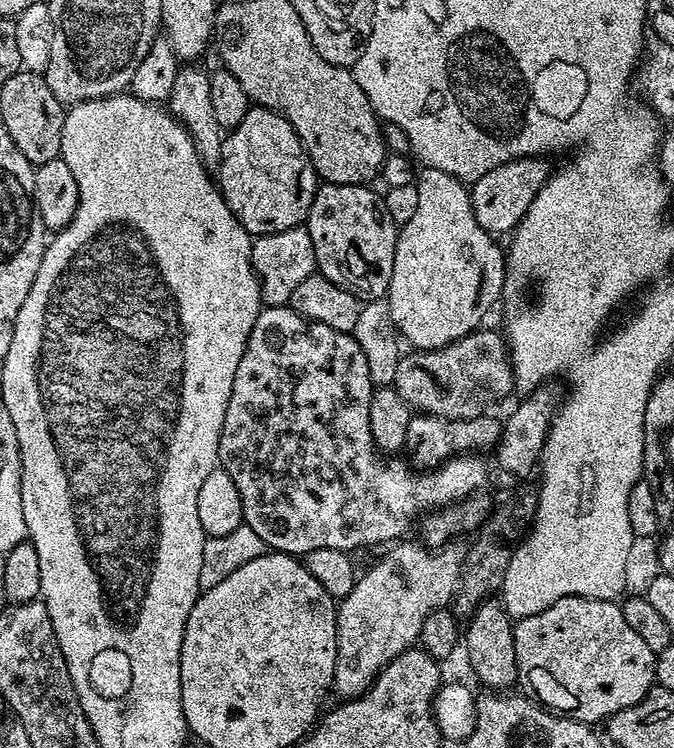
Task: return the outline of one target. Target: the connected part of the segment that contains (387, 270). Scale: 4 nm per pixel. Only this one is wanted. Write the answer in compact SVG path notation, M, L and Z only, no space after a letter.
M321 183L306 221L319 275L330 278L342 290L350 290L362 302L387 297L398 235L398 225L390 218L381 193L370 189L362 184Z

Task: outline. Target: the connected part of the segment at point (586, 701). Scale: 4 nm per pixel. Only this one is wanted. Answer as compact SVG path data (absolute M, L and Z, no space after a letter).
M567 596L538 614L519 617L512 625L512 633L519 683L524 683L529 688L527 691L545 709L563 714L570 720L596 726L600 719L601 723L605 718L618 714L618 710L626 710L642 702L644 695L654 687L656 653L642 642L634 626L626 622L619 603L591 600L588 596Z

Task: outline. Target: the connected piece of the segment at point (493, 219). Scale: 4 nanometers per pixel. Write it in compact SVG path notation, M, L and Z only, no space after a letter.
M525 156L523 160L505 159L485 176L475 177L471 181L470 191L478 226L493 234L511 233L526 214L526 210L530 210L530 202L534 202L538 190L548 181L550 167L544 160L547 159L534 156Z

